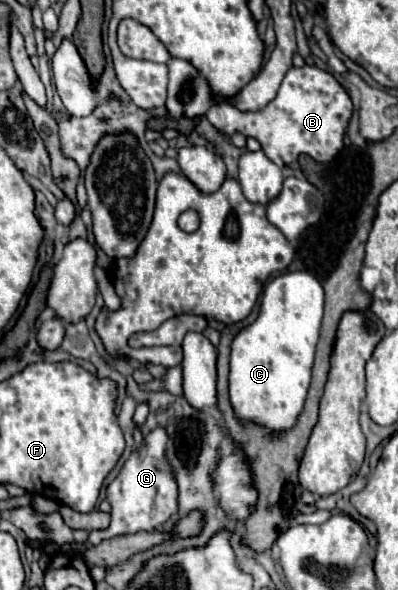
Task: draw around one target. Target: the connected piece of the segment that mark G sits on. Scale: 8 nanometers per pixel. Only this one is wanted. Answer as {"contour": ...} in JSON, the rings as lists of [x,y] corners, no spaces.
{"contour":[[[156,428],[148,438],[144,438],[142,446],[132,452],[122,472],[106,488],[106,500],[112,506],[112,522],[106,530],[92,530],[90,544],[98,544],[106,538],[114,538],[120,534],[154,530],[176,512],[176,482],[170,476],[170,468],[164,458],[164,448],[166,432],[162,428]]]}

